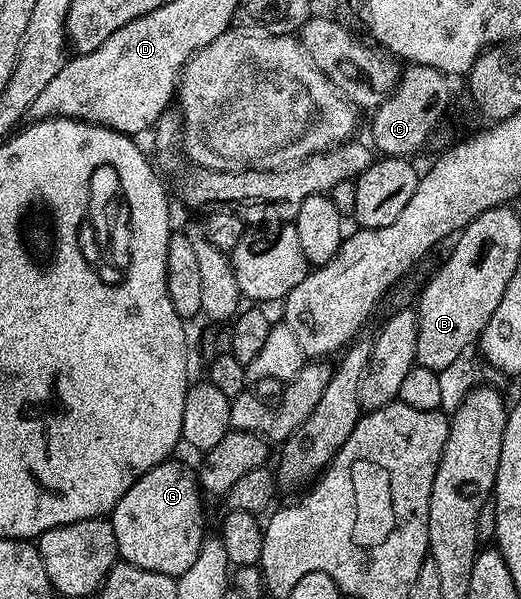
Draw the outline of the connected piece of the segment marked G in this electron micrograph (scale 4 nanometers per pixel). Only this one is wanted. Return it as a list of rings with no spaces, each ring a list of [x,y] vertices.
[[[168,458],[162,464],[149,470],[126,494],[109,514],[113,534],[117,538],[118,559],[125,564],[141,566],[141,570],[153,570],[157,574],[181,577],[194,562],[205,539],[203,532],[203,504],[199,501],[201,489],[196,473],[191,472],[175,458]]]

